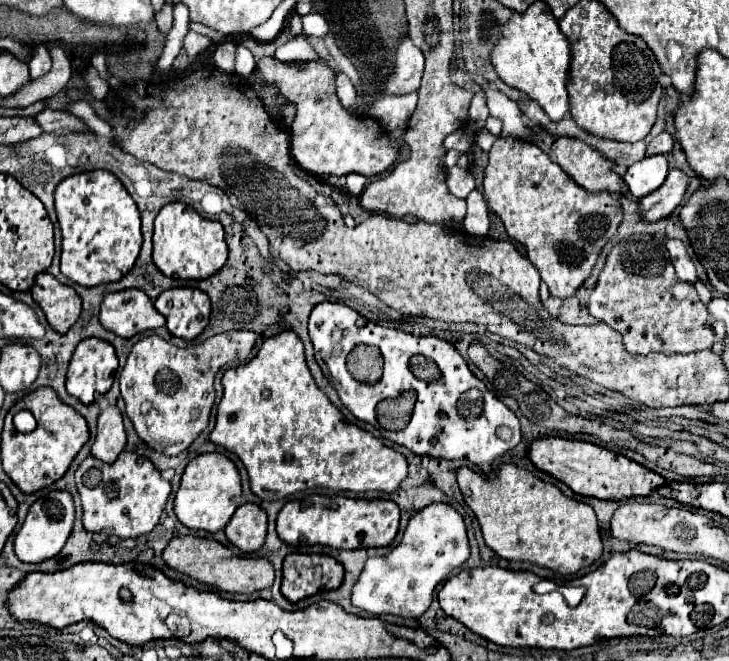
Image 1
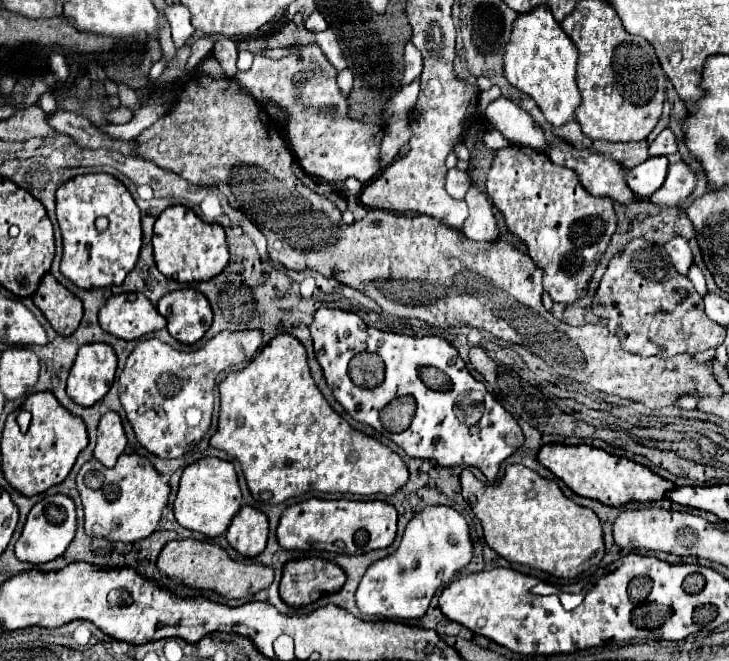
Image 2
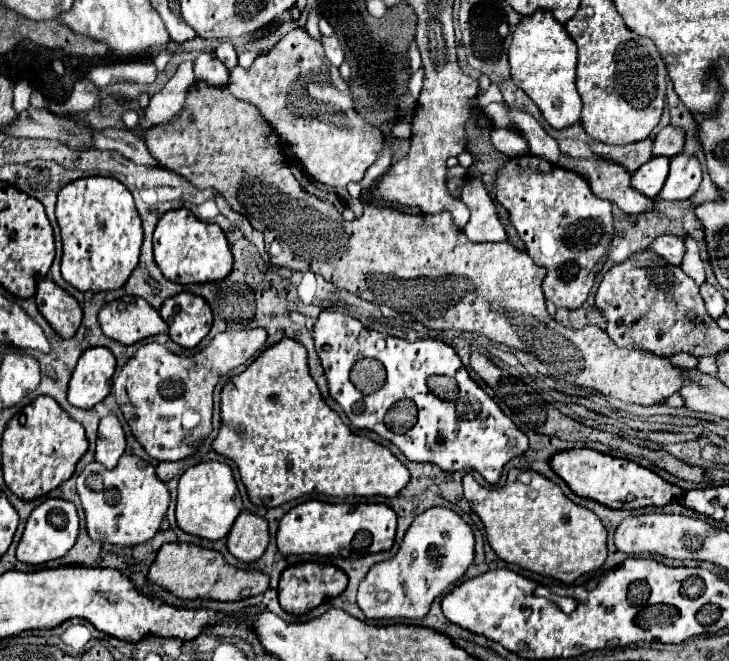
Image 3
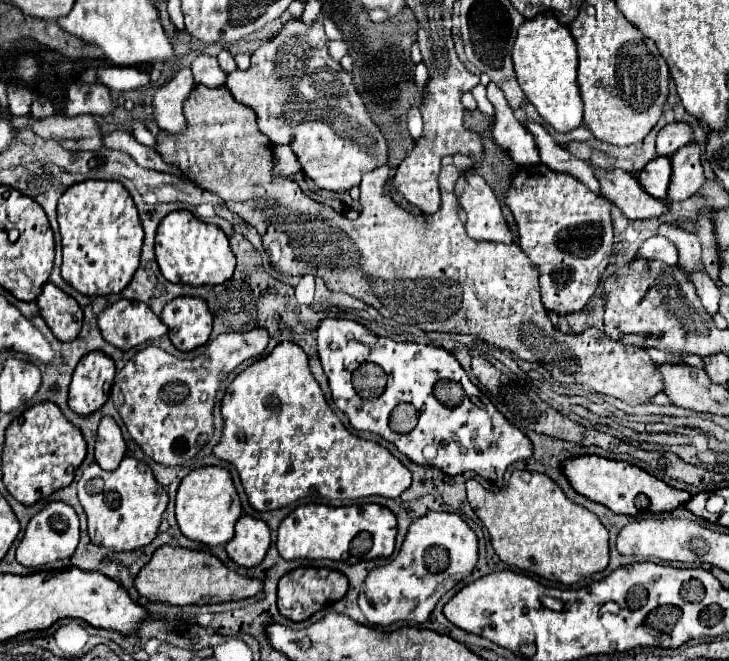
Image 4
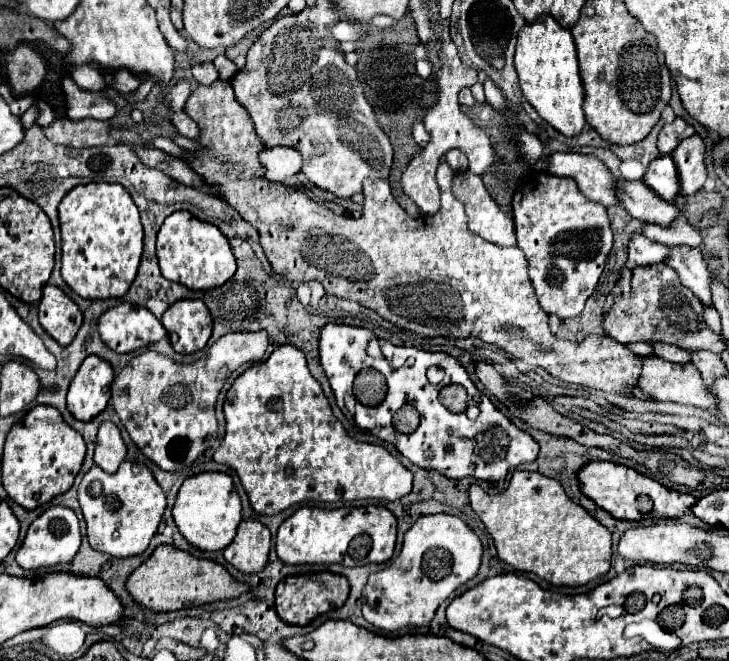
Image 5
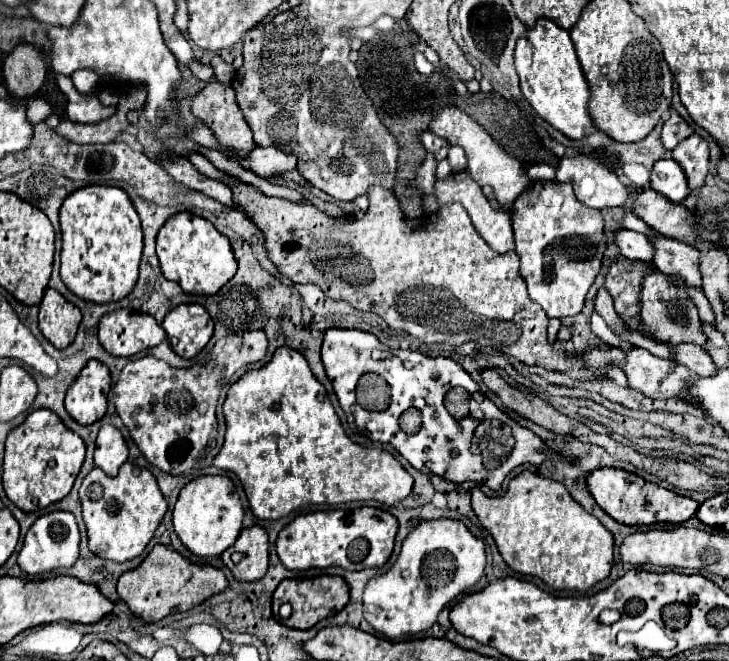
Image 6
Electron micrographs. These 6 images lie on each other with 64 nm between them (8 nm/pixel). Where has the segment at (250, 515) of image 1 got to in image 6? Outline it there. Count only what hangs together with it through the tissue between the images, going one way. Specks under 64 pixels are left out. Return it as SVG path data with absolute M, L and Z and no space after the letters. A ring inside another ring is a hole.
M262 526L242 528L236 544L224 550L222 560L238 580L262 578L268 568L268 532ZM232 552L240 552L244 558L236 564L230 560Z

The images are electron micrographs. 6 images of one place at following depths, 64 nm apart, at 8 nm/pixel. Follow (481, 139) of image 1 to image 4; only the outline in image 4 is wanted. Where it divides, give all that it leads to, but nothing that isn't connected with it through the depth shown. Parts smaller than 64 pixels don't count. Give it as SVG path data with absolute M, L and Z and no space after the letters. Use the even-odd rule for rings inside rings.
M494 82L488 84L488 100L496 108L496 126L492 130L494 142L502 146L516 164L538 164L540 156L530 132L514 118L502 90Z

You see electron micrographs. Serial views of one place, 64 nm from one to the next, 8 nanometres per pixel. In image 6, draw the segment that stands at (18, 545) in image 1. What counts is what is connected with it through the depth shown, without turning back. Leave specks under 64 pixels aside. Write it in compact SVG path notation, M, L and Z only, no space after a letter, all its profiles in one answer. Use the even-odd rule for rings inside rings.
M54 510L44 516L40 516L28 530L22 550L18 554L18 566L26 574L42 574L56 568L70 568L78 560L78 548L80 548L80 532L78 524L72 512Z

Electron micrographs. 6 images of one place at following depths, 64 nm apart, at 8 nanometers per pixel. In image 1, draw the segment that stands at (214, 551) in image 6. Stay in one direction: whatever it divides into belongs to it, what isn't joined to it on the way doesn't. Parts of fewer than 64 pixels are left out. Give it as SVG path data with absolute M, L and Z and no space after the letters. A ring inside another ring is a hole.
M218 452L200 454L188 462L182 474L182 482L174 500L174 512L178 520L188 528L218 532L228 524L228 520L240 506L240 494L240 474L236 464Z

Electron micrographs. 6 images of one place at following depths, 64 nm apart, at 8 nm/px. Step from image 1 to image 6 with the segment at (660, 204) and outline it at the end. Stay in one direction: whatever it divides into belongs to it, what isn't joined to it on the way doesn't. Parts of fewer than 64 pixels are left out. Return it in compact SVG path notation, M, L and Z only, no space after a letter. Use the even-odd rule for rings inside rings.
M692 134L684 138L674 150L672 158L682 166L688 188L700 188L704 186L704 180L708 176L708 144L698 134Z

